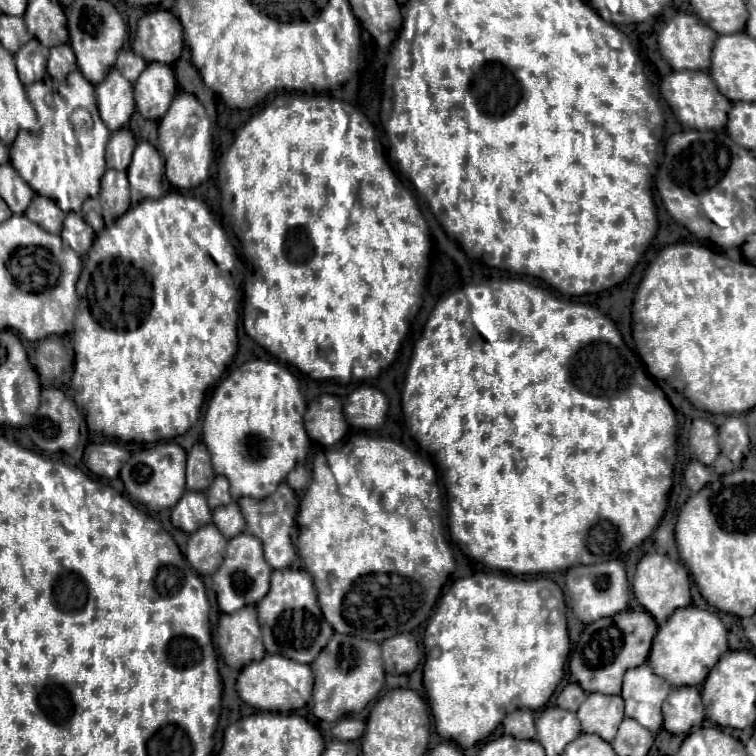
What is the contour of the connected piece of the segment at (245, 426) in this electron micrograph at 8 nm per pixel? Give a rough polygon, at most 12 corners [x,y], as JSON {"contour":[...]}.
{"contour":[[250,360],[214,390],[204,444],[234,500],[305,462],[298,380]]}

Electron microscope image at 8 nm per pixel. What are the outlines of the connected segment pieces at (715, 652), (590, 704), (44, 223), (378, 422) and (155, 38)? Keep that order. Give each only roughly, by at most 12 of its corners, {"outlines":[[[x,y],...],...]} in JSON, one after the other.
{"outlines":[[[696,606],[658,628],[648,666],[702,686],[728,650],[718,614]],[[588,694],[582,732],[610,742],[624,718],[622,696]],[[36,194],[24,214],[40,228],[60,234],[64,212]],[[360,386],[344,404],[354,428],[380,428],[386,396]],[[168,10],[138,20],[132,50],[146,62],[174,64],[182,24]]]}

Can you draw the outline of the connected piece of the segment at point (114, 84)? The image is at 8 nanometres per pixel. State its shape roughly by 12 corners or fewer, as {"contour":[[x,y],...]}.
{"contour":[[116,68],[96,86],[100,118],[112,132],[134,114],[132,84]]}

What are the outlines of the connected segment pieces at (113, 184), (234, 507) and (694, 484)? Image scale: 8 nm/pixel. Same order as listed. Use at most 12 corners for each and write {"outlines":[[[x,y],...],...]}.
{"outlines":[[[106,170],[100,186],[104,222],[130,206],[126,172]],[[236,502],[216,508],[212,522],[228,540],[246,526]],[[692,460],[684,482],[698,492],[710,482],[710,468]]]}

